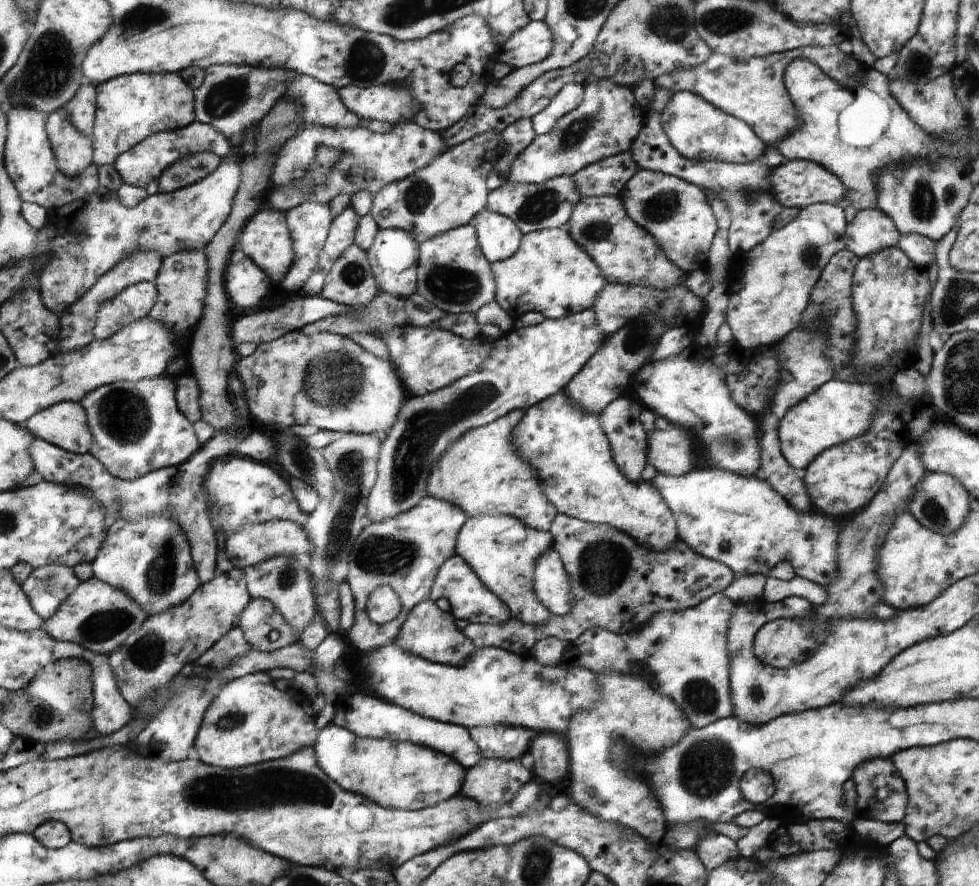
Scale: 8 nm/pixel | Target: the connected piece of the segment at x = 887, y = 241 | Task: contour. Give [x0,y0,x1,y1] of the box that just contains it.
[845,209,900,256]

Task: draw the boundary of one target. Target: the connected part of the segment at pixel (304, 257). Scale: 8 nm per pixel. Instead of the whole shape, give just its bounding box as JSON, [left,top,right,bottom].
[280,202,333,292]

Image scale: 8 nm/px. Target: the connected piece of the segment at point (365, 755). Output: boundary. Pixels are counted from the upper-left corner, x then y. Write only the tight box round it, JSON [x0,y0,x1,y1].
[315,724,468,810]

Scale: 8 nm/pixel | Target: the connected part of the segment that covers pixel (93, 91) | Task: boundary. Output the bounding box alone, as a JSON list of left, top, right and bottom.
[64,84,98,139]

